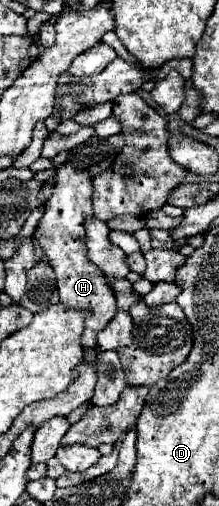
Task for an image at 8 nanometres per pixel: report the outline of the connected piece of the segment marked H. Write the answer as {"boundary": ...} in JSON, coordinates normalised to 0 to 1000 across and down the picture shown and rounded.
{"boundary":[[[269,328],[260,332],[260,375],[242,379],[233,395],[205,403],[196,431],[178,435],[151,474],[187,486],[205,498],[251,545],[260,545],[260,573],[269,573],[269,593],[297,609],[370,609],[370,613],[416,613],[425,632],[388,636],[388,656],[370,668],[379,692],[416,692],[443,684],[443,656],[470,652],[507,628],[534,617],[534,597],[525,597],[525,577],[507,561],[489,557],[489,545],[452,526],[434,526],[397,510],[397,486],[388,486],[388,431],[425,427],[425,407],[416,407],[416,352],[406,344],[352,340],[333,328]]]}

